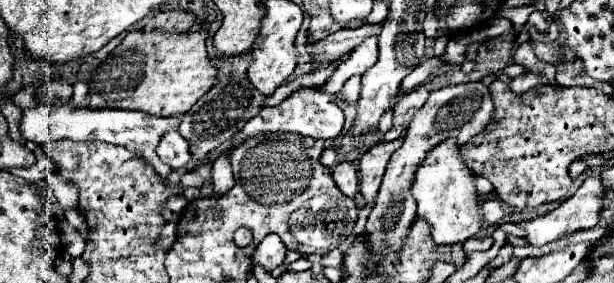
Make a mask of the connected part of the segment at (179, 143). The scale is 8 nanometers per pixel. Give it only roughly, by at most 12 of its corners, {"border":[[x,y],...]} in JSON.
{"border":[[177,130],[157,144],[157,156],[171,168],[183,168],[191,152]]}

